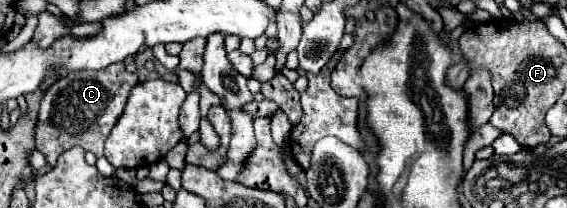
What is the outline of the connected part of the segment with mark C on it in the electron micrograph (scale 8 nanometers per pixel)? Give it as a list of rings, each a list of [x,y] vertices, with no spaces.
[[[115,63],[105,71],[75,71],[61,79],[61,83],[53,83],[39,103],[35,127],[35,147],[45,155],[47,165],[55,167],[57,157],[75,145],[95,153],[95,157],[103,157],[103,143],[123,113],[127,97],[137,83],[137,71],[129,73],[123,63]]]

